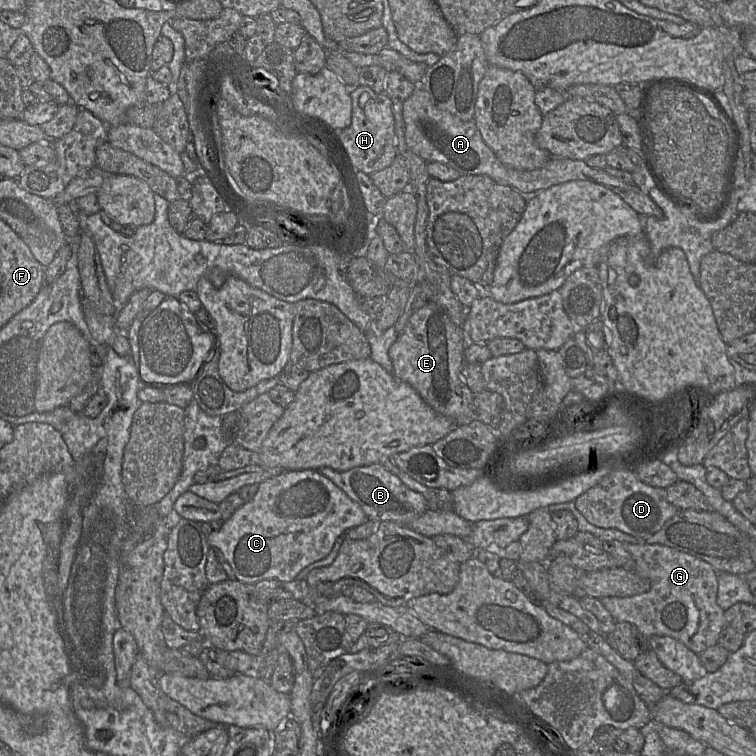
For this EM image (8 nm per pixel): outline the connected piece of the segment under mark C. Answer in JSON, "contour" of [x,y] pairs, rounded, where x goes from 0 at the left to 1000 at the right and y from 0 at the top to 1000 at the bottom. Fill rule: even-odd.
{"contour":[[[377,623],[341,640],[337,656],[317,669],[290,701],[280,702],[272,713],[278,725],[294,730],[312,767],[336,774],[357,766],[380,771],[390,767],[403,750],[429,739],[448,709],[479,694],[485,687],[479,672],[423,623]]]}

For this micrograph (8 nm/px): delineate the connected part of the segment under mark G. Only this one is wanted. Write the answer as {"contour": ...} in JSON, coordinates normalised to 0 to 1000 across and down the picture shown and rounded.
{"contour":[[[825,720],[839,741],[837,755],[844,762],[857,766],[861,776],[858,782],[837,788],[794,791],[794,796],[813,821],[840,827],[857,845],[865,840],[889,843],[923,866],[937,856],[947,853],[951,839],[960,827],[959,807],[948,799],[948,755],[937,743],[880,721]]]}

